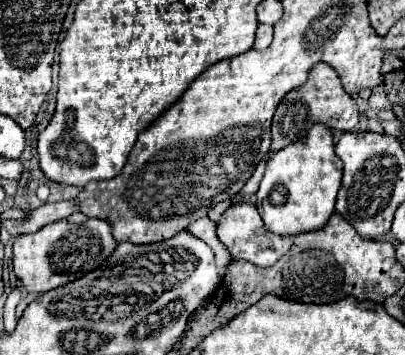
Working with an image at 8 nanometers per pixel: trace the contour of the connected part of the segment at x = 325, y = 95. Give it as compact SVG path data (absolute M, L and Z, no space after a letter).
M315 63L315 67L311 67L311 71L309 71L307 81L301 87L289 91L283 97L283 101L279 103L279 107L273 115L273 125L271 125L271 133L273 133L271 151L279 151L285 145L293 143L295 139L303 139L303 135L315 123L323 123L329 129L337 129L337 131L351 131L357 125L357 119L359 119L357 103L341 87L337 73L325 63Z

